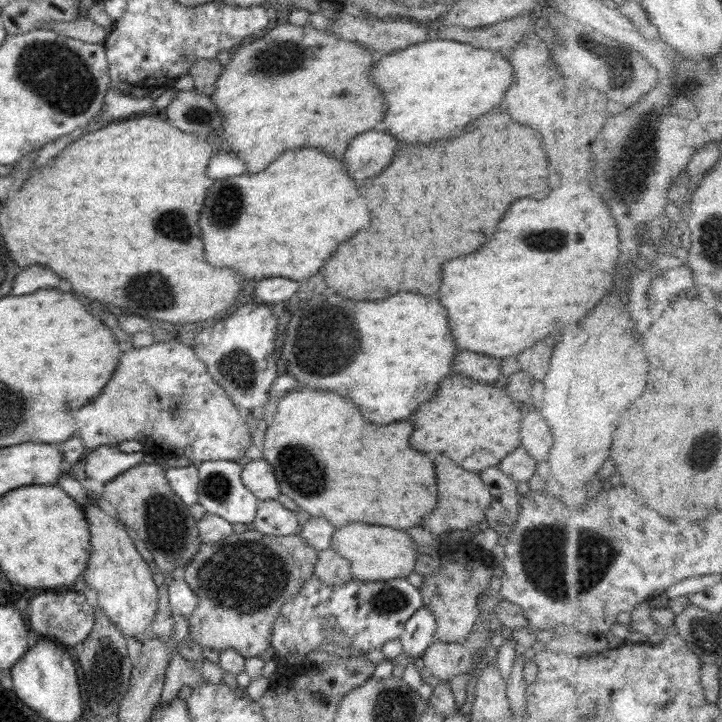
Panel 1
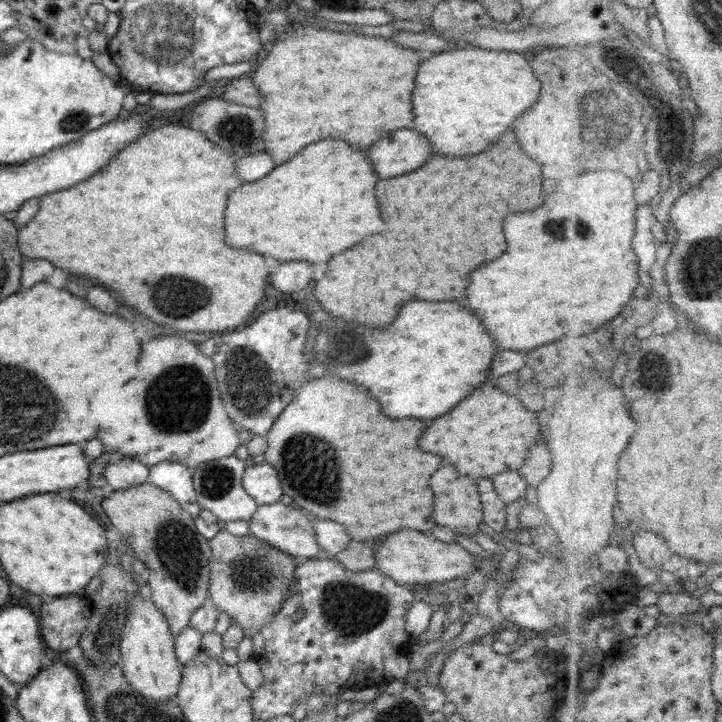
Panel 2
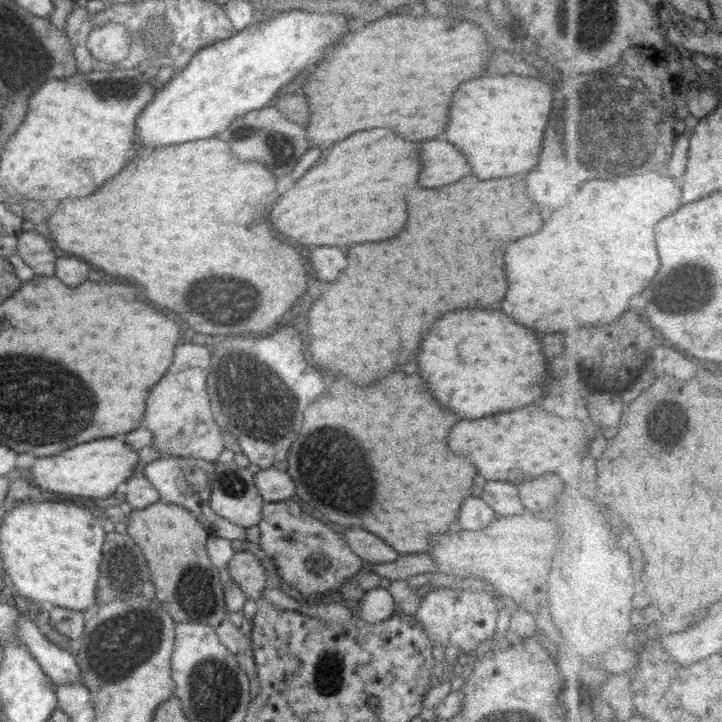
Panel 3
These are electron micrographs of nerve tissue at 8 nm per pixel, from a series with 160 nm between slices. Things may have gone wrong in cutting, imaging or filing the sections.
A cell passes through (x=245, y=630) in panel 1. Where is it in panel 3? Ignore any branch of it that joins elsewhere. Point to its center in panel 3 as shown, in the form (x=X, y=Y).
(x=245, y=569)

